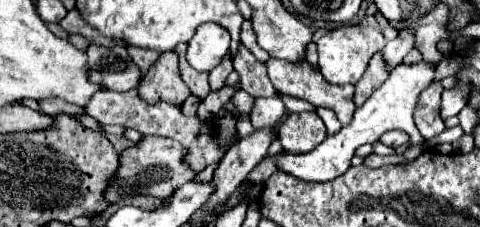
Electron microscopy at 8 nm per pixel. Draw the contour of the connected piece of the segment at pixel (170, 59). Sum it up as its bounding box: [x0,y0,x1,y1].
[139,53,189,105]

